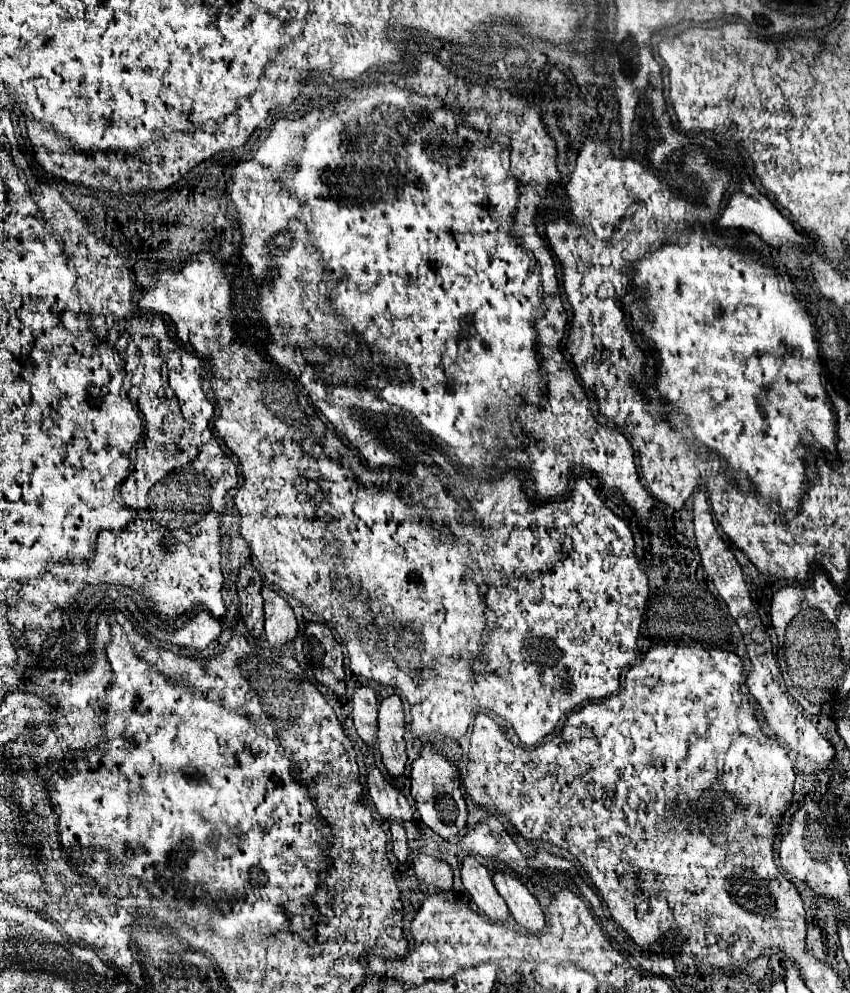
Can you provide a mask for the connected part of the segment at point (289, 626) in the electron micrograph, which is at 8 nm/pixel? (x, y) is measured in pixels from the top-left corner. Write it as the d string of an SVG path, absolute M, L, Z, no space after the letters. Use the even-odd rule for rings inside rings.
M262 587L262 597L264 597L264 631L266 639L272 647L282 647L286 641L292 641L296 637L296 617L286 599L276 593L270 587Z

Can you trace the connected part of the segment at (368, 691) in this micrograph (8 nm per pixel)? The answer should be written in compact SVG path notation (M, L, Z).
M358 685L352 693L352 719L358 735L368 743L376 743L376 717L378 717L378 701L376 693L368 685Z

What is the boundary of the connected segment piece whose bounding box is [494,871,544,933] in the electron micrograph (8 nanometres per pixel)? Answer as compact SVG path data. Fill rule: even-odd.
M494 871L494 887L504 897L512 917L518 925L528 931L540 931L544 927L544 913L536 897L526 889L526 885L512 873Z

